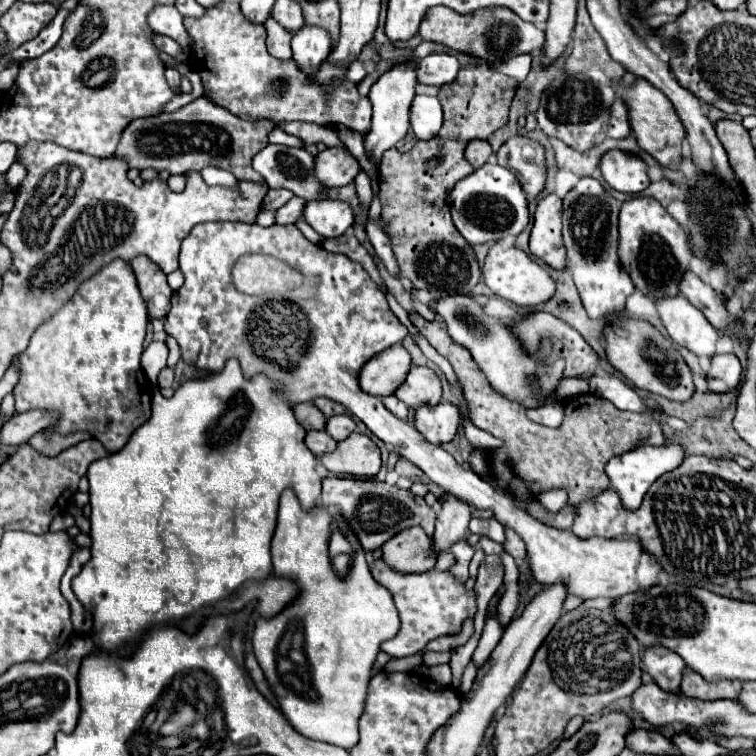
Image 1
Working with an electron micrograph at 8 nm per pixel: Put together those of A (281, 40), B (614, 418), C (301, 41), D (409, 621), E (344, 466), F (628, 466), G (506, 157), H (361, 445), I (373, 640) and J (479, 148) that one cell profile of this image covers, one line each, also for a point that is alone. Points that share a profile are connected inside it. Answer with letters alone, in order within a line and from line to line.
A
B
C
D
E H
F
G
I
J

